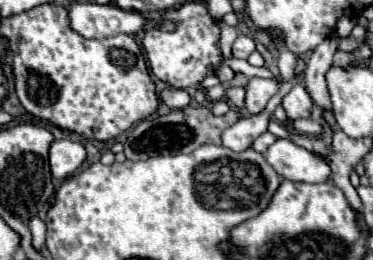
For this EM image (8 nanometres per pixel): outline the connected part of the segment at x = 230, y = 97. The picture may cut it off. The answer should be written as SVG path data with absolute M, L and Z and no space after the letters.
M232 86L232 88L228 88L226 90L226 100L230 102L230 104L234 104L236 108L244 108L244 88L240 88L240 86Z

